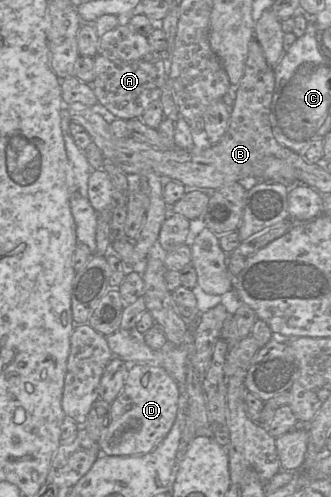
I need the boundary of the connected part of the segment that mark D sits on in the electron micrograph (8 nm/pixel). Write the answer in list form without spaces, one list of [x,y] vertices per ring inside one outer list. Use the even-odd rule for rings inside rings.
[[[131,364],[123,390],[110,404],[109,423],[98,440],[102,454],[136,456],[151,452],[170,432],[178,409],[178,385],[164,368]]]

